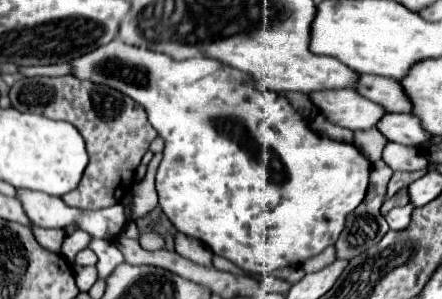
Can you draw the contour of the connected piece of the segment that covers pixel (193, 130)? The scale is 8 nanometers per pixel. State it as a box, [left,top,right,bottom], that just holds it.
[73,42,371,276]

